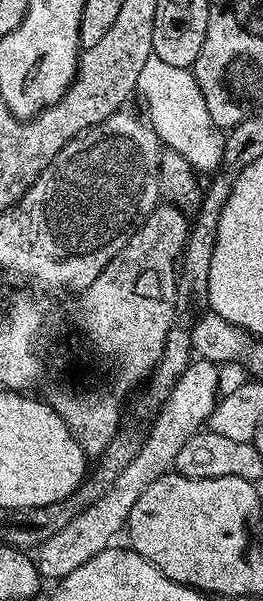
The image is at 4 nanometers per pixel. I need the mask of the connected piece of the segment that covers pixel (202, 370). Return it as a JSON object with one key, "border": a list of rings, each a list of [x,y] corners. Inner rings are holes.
{"border":[[[194,360],[189,363],[183,376],[179,376],[179,380],[175,380],[175,388],[171,388],[171,394],[167,396],[143,448],[139,448],[139,456],[135,456],[133,463],[119,475],[119,480],[115,480],[115,484],[111,484],[111,489],[101,499],[95,500],[95,504],[91,504],[91,508],[87,508],[87,512],[83,512],[83,516],[75,516],[75,520],[71,520],[71,524],[67,524],[67,528],[55,532],[55,536],[51,536],[51,540],[47,540],[43,545],[37,547],[35,561],[37,572],[42,579],[60,580],[71,576],[71,572],[75,572],[75,568],[87,564],[87,560],[99,556],[99,552],[110,549],[114,545],[113,537],[120,530],[122,533],[126,529],[131,516],[131,508],[135,508],[135,500],[139,500],[139,496],[143,496],[143,492],[147,492],[147,488],[151,488],[151,484],[155,484],[155,480],[170,473],[175,464],[175,456],[179,456],[179,448],[183,448],[183,444],[187,444],[187,440],[191,440],[191,436],[202,433],[212,410],[217,406],[220,388],[221,376],[218,363],[204,360]]]}

